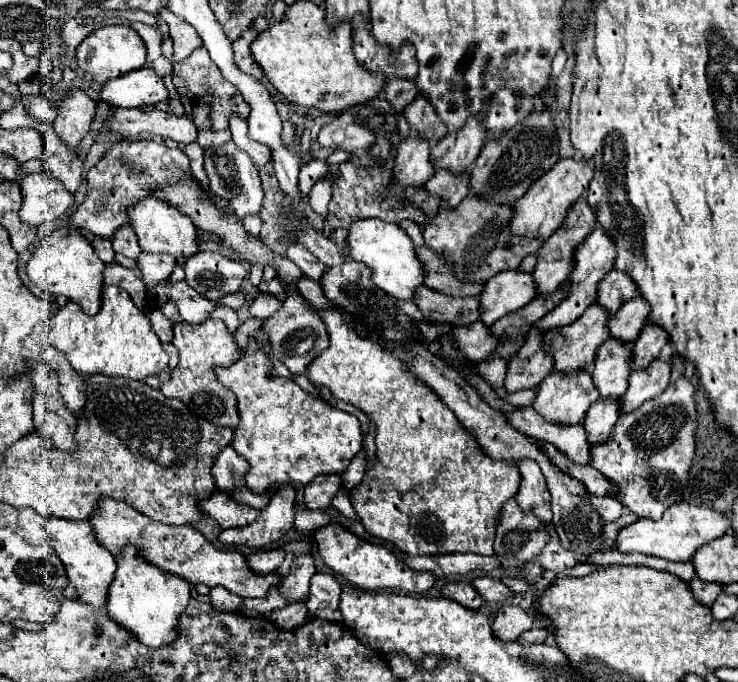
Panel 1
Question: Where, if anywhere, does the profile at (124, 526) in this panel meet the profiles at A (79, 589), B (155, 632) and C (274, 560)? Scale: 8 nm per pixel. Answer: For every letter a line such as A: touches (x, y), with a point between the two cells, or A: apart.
A: touches (99, 539)
B: touches (154, 564)
C: touches (254, 570)

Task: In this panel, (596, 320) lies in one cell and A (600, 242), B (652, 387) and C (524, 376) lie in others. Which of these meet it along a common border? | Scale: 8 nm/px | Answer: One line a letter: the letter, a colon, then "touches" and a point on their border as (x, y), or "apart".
A: touches (574, 320)
B: apart
C: touches (548, 351)

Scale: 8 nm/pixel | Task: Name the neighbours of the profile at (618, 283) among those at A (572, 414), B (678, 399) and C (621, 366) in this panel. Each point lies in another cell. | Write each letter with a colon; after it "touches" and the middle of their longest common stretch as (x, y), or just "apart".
A: apart
B: apart
C: apart

